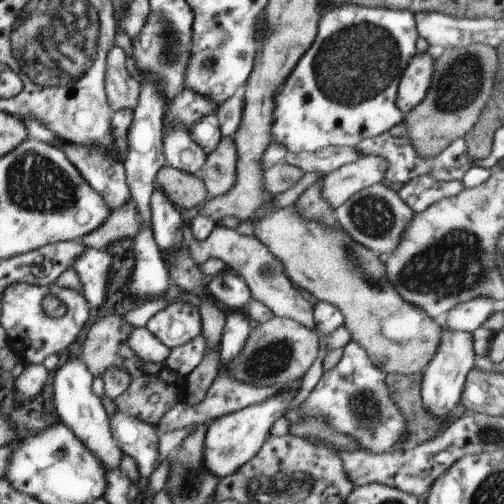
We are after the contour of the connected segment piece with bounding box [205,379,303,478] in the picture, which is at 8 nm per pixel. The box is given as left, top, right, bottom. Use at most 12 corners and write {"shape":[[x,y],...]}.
{"shape":[[302,379],[210,423],[205,466],[238,474],[297,398]]}

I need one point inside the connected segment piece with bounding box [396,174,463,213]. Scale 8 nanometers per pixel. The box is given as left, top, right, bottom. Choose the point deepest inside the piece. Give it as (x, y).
(419, 193)

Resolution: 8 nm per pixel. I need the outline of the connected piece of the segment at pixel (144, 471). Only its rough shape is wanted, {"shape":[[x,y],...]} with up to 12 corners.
{"shape":[[118,410],[111,428],[124,454],[137,461],[144,489],[157,470],[160,433]]}

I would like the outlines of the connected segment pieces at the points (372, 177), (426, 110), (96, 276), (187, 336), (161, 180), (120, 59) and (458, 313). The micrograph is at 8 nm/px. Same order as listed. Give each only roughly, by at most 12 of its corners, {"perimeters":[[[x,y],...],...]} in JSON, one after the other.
{"perimeters":[[[360,155],[323,180],[336,210],[381,179],[387,160]],[[477,43],[434,59],[426,98],[402,120],[419,158],[478,122],[497,54]],[[87,247],[73,264],[93,310],[107,302],[114,264],[109,251]],[[172,284],[146,327],[169,348],[202,334],[200,308]],[[169,164],[156,184],[175,206],[205,207],[201,176]],[[125,50],[108,56],[106,90],[114,112],[137,110],[142,84],[125,66]],[[489,296],[471,297],[445,316],[449,330],[472,334],[500,306]]]}

